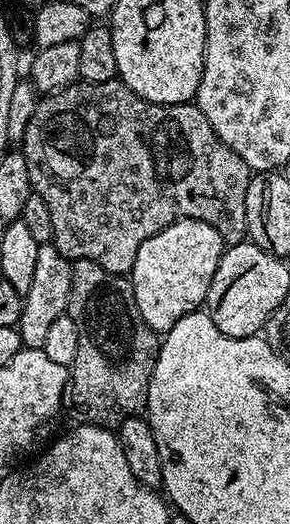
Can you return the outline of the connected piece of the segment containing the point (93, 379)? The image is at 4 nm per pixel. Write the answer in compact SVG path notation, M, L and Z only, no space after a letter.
M76 261L71 266L73 271L73 287L69 291L69 303L67 304L66 316L73 319L73 323L77 323L77 359L73 359L73 363L69 366L69 376L67 378L67 391L65 394L66 404L71 405L73 412L79 416L80 422L89 425L101 425L104 427L118 426L120 421L126 417L136 416L147 404L147 388L151 382L153 375L153 367L155 360L159 358L160 338L157 336L156 330L150 329L145 323L145 319L141 319L141 311L137 311L137 303L133 295L133 287L130 280L122 273L110 273L105 271L105 267L101 267L92 261Z

